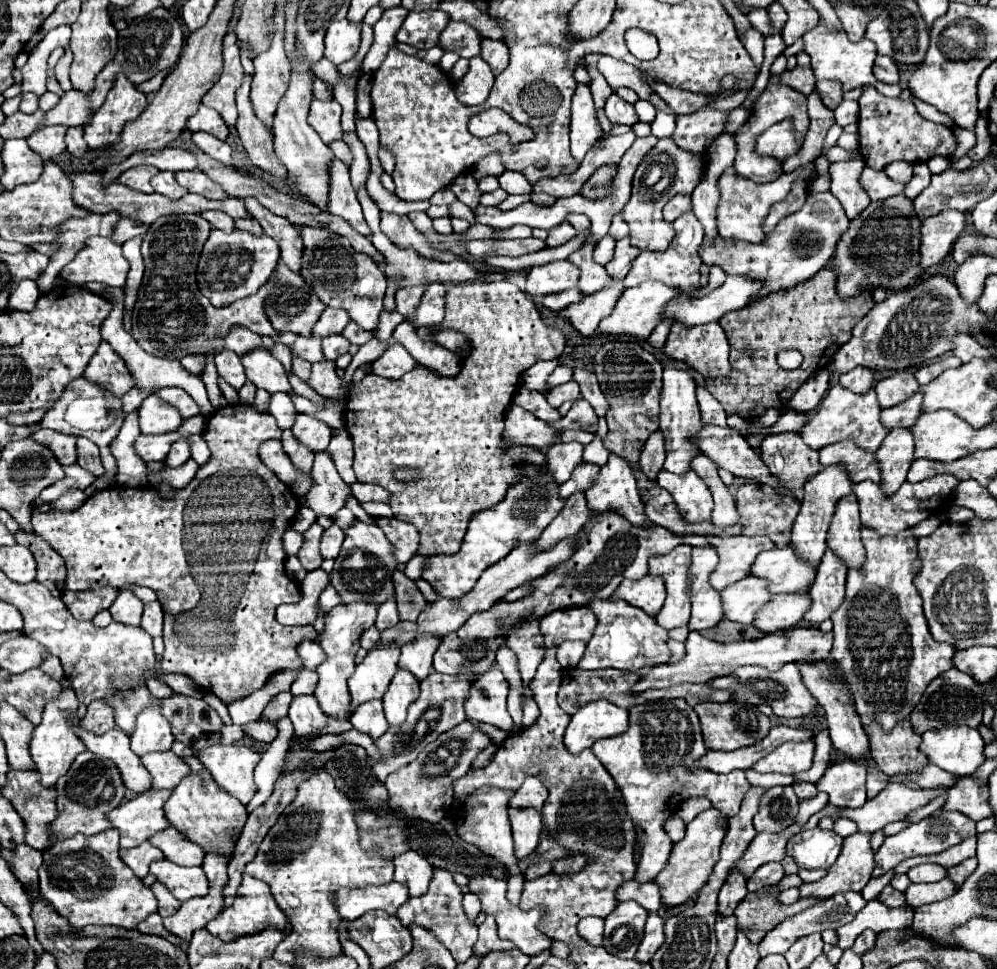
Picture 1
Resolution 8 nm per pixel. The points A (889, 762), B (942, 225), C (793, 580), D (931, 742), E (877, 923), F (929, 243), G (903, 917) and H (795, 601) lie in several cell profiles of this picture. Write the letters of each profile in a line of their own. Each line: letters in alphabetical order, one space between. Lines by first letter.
A
B F
C
D
E G
H

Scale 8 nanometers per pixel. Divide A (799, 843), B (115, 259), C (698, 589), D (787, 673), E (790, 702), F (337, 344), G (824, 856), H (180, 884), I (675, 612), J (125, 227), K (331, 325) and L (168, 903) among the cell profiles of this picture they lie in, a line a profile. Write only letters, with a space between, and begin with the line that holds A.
A G
B
C
D E
F
H
I
J
K
L

